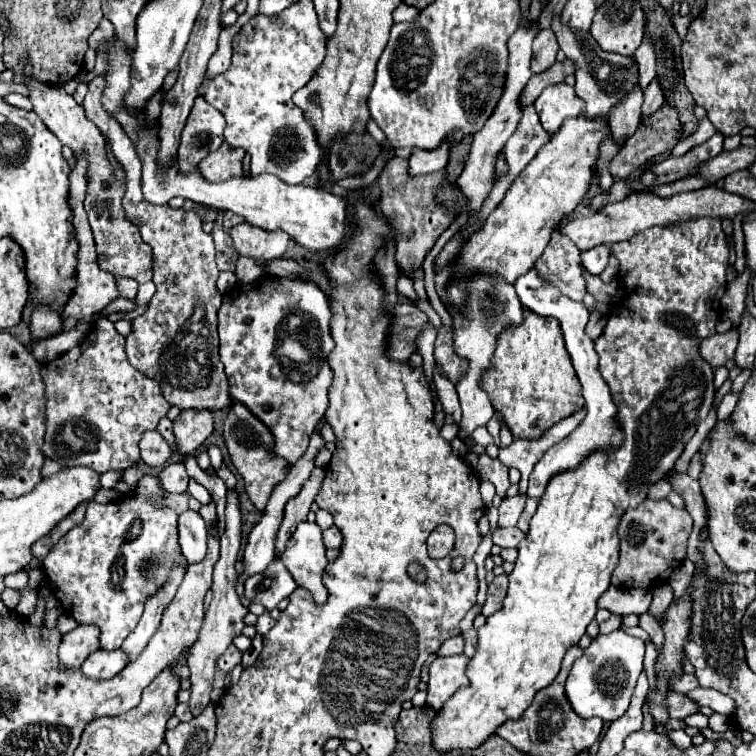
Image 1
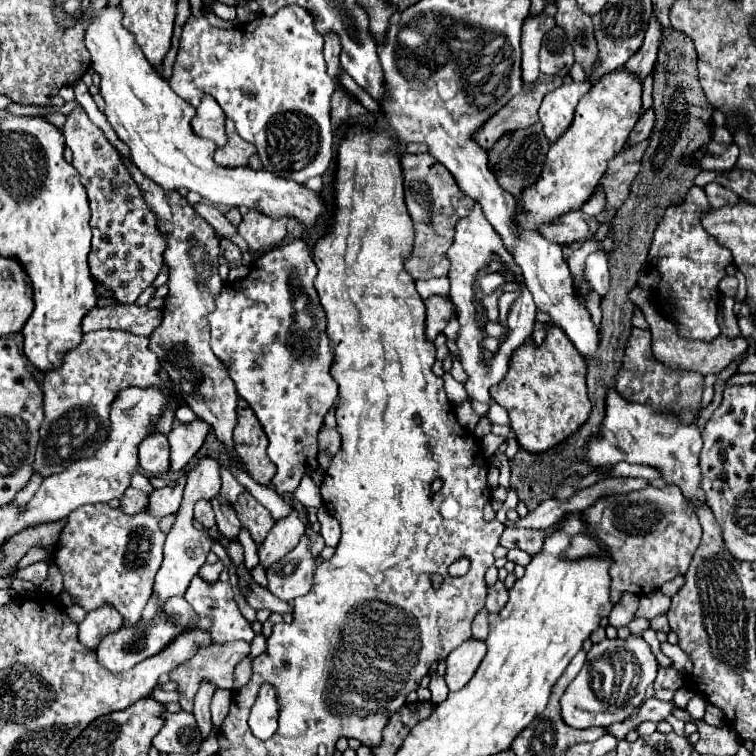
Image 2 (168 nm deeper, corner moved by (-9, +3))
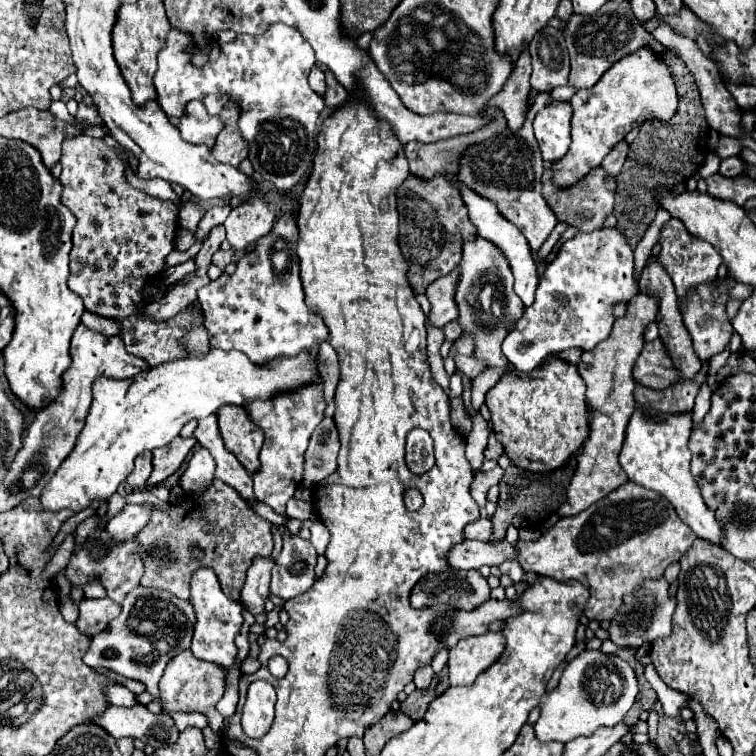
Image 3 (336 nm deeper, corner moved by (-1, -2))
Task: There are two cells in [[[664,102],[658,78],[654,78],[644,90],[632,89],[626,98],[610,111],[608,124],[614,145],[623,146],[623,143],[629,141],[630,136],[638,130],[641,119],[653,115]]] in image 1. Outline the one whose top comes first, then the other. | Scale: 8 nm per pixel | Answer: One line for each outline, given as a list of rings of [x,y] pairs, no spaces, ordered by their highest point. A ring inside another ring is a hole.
[[[654,78],[643,90],[642,116],[653,115],[664,102],[662,87],[659,86],[658,78]]]
[[[632,89],[616,107],[610,111],[608,118],[609,132],[612,134],[614,145],[623,146],[630,136],[638,130],[642,116],[643,90]]]

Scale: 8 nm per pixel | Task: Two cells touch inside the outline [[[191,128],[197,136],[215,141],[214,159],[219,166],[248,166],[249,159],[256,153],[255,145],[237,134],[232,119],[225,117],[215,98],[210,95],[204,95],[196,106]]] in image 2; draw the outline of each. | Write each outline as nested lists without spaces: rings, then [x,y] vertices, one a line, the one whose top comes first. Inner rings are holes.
[[[204,95],[196,106],[195,116],[191,119],[191,128],[197,136],[215,141],[216,147],[221,148],[228,141],[225,113],[210,95]]]
[[[226,117],[226,133],[227,143],[221,148],[216,147],[214,152],[216,164],[226,168],[248,166],[249,159],[256,153],[255,145],[237,134],[235,125],[229,117]]]

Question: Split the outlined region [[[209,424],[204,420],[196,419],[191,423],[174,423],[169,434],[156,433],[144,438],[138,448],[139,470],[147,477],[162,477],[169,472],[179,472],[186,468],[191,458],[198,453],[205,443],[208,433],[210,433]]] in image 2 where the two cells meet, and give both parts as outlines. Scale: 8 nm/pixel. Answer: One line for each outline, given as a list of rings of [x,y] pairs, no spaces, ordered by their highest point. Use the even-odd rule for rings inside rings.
[[[201,419],[187,424],[174,423],[169,434],[166,434],[170,449],[170,471],[185,470],[187,463],[202,448],[210,432],[209,424]]]
[[[166,435],[144,438],[138,448],[139,470],[147,477],[162,477],[170,470],[170,449]]]

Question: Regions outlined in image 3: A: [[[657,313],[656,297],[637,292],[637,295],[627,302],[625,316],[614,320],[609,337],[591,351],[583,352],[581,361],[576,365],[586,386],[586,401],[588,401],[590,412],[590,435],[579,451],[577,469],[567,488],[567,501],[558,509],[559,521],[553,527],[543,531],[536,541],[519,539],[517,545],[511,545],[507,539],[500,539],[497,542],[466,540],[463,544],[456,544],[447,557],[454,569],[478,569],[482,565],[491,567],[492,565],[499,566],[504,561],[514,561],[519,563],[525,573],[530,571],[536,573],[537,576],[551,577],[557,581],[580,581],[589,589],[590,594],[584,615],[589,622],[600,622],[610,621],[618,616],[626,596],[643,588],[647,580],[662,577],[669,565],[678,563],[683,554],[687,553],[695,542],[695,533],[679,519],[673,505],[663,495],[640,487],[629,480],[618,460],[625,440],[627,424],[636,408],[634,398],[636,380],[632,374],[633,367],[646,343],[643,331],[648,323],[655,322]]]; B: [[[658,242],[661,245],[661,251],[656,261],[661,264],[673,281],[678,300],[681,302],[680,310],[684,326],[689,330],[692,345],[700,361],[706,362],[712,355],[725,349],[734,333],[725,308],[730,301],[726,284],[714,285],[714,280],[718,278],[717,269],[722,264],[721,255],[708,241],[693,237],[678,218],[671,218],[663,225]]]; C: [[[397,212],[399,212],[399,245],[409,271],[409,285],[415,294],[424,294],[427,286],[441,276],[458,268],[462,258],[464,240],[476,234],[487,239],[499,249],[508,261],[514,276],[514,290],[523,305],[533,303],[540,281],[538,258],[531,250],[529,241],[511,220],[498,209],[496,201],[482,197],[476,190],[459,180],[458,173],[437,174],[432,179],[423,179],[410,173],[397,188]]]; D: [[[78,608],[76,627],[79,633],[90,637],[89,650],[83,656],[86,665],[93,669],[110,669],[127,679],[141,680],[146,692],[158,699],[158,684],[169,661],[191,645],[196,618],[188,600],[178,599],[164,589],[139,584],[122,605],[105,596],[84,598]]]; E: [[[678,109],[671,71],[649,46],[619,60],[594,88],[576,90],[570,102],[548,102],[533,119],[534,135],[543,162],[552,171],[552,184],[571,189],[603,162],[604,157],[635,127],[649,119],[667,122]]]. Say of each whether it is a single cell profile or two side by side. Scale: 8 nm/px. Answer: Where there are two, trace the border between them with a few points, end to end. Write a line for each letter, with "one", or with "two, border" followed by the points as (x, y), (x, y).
A: two, border (628, 480), (582, 510), (560, 518)
B: two, border (713, 282), (708, 281), (701, 284), (682, 303)
C: two, border (446, 176), (450, 185), (459, 194), (466, 206), (468, 219), (474, 226), (476, 233)
D: two, border (122, 605), (120, 612), (114, 619), (103, 630), (90, 638)
E: two, border (570, 102), (570, 142), (568, 148), (548, 166)

